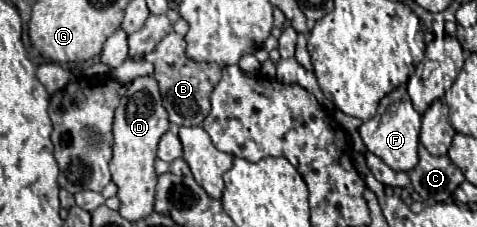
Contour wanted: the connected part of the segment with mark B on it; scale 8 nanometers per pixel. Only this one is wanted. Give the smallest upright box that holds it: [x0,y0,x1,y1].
[146,32,222,126]

